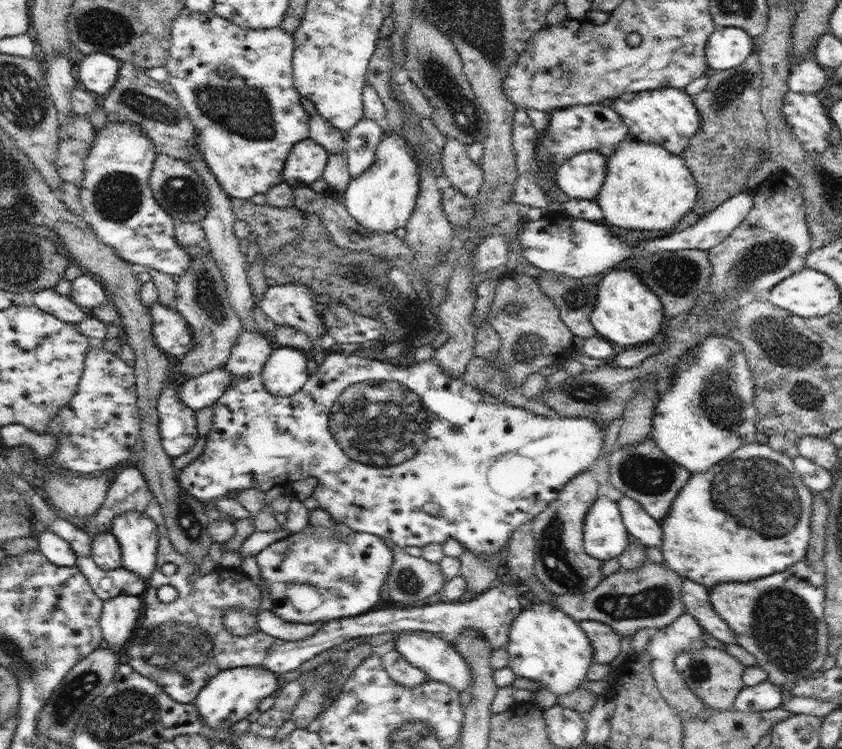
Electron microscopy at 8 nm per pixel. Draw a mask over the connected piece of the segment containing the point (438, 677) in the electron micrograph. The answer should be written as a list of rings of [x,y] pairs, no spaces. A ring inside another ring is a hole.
[[[409,631],[406,634],[400,634],[393,641],[396,642],[395,648],[398,652],[408,662],[423,670],[428,675],[429,680],[448,683],[458,692],[468,690],[468,687],[472,685],[472,668],[452,643],[426,631]]]

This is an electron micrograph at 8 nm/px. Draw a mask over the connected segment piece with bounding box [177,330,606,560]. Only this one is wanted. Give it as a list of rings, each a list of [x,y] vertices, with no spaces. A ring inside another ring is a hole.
[[[241,332],[238,342],[232,348],[228,360],[223,368],[233,379],[228,384],[228,389],[222,393],[220,399],[211,406],[214,410],[212,429],[208,432],[206,446],[200,456],[192,463],[178,471],[177,480],[198,501],[212,500],[226,496],[235,490],[246,490],[260,487],[262,491],[270,490],[274,486],[290,485],[296,480],[306,479],[310,476],[318,479],[318,485],[314,489],[312,497],[318,501],[320,509],[328,512],[334,522],[342,522],[356,533],[375,534],[385,538],[401,547],[418,546],[422,548],[428,544],[443,544],[448,538],[458,540],[465,550],[470,550],[476,556],[498,558],[503,556],[505,544],[516,527],[526,522],[533,522],[548,504],[556,500],[560,490],[566,482],[572,478],[592,469],[602,454],[606,428],[596,422],[594,418],[566,418],[558,414],[552,416],[534,414],[532,411],[511,405],[500,397],[494,395],[482,395],[482,391],[471,386],[462,376],[451,376],[445,372],[436,359],[412,362],[385,362],[378,359],[363,358],[348,353],[341,348],[326,353],[326,357],[319,366],[318,371],[291,397],[278,397],[270,394],[263,386],[261,373],[265,362],[272,354],[272,347],[266,337],[260,332]]]

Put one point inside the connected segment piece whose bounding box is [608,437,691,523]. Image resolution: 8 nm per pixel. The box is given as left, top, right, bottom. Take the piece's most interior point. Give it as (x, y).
(640, 471)

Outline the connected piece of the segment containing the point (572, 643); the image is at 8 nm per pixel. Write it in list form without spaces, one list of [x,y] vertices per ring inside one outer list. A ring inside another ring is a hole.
[[[533,597],[524,601],[522,611],[512,619],[508,631],[508,666],[516,676],[538,681],[541,688],[551,691],[557,698],[576,691],[580,683],[587,680],[589,666],[594,662],[594,648],[588,636],[579,622],[554,603],[543,603]]]

